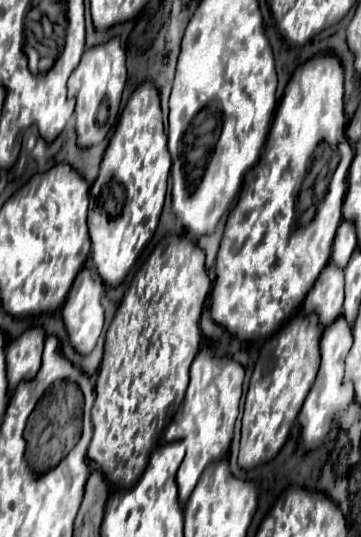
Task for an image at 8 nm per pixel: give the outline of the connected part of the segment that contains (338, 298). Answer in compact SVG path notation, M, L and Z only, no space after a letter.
M332 262L322 270L318 282L312 286L306 302L302 306L304 314L318 314L320 326L330 326L336 318L342 316L344 302L344 274Z

